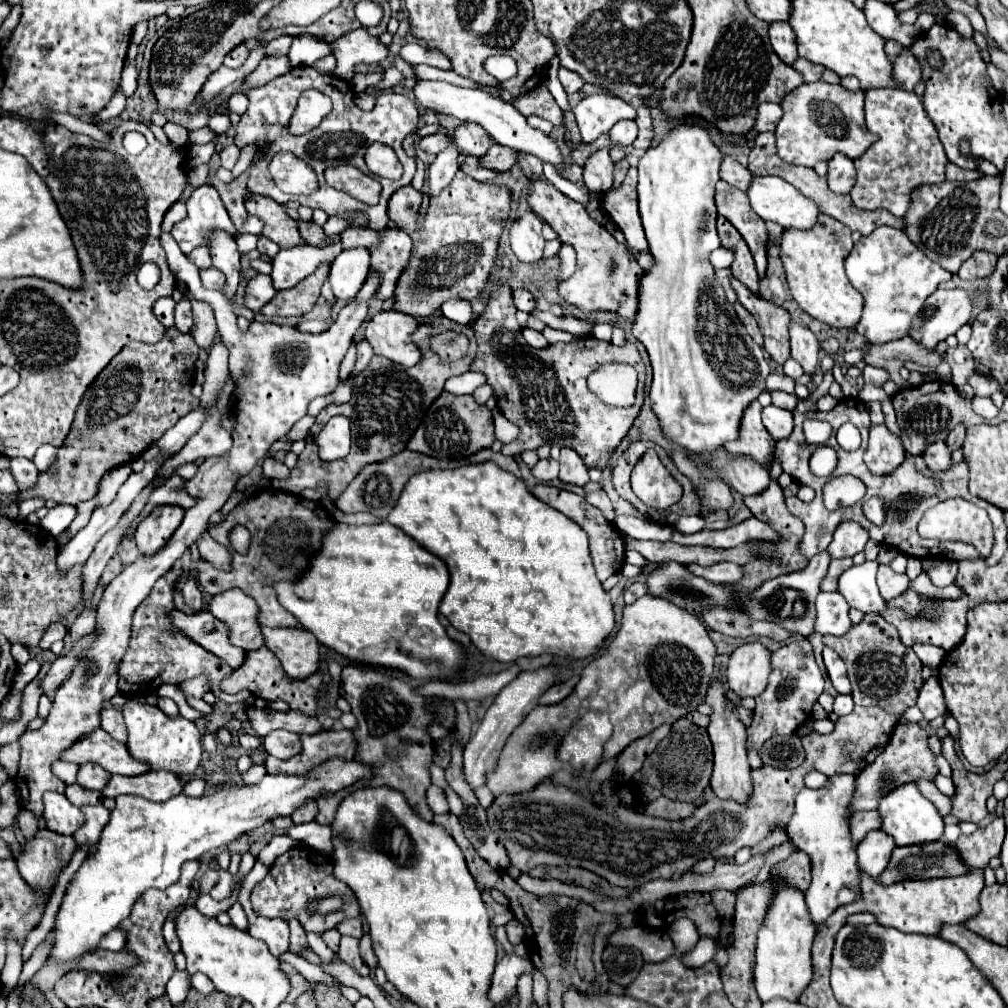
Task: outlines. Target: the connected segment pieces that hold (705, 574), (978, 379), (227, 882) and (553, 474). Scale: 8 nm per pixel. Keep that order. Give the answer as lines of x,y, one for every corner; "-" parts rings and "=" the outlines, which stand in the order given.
722,562
722,564
710,566
710,568
690,564
690,572
698,574
700,578
706,578
710,582
734,582
734,580
742,578
742,566
730,564
730,562
=
972,374
968,378
968,384
974,388
976,396
992,396
998,390
998,384
992,378
986,378
980,374
=
218,870
218,874
220,874
220,880
218,880
218,884
210,890
210,896
212,896
214,900
224,900
224,898
228,898
230,892
232,892
234,876
228,874
226,870
=
552,458
538,460
538,462
532,466
532,474
534,474
540,482
550,482
550,480
558,478
558,462
552,460

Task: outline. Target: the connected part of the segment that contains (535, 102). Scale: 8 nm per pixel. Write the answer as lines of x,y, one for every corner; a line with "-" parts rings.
542,84
538,88
534,88
530,94
524,94
520,98
514,100
514,106
524,114
524,116
540,116
550,120
554,126
562,124
562,110
558,108
556,100
552,98
550,90

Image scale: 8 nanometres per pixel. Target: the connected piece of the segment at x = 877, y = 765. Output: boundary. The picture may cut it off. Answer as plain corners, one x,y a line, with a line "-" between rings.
900,722
892,734
892,740
884,748
884,752
878,754
878,758
870,766
866,766
862,774
856,778
856,794
852,798
852,812
876,810
882,794
888,794
890,790
894,790
894,786
904,786
906,782
916,782
920,778
934,780
938,776
936,754
928,746
928,736
930,732
916,722

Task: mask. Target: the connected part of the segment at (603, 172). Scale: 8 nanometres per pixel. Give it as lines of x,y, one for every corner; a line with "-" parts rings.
600,148
596,150
584,168
584,184
594,192
594,194
604,194
612,188
612,180
614,180
614,166
612,160
608,156
608,148

